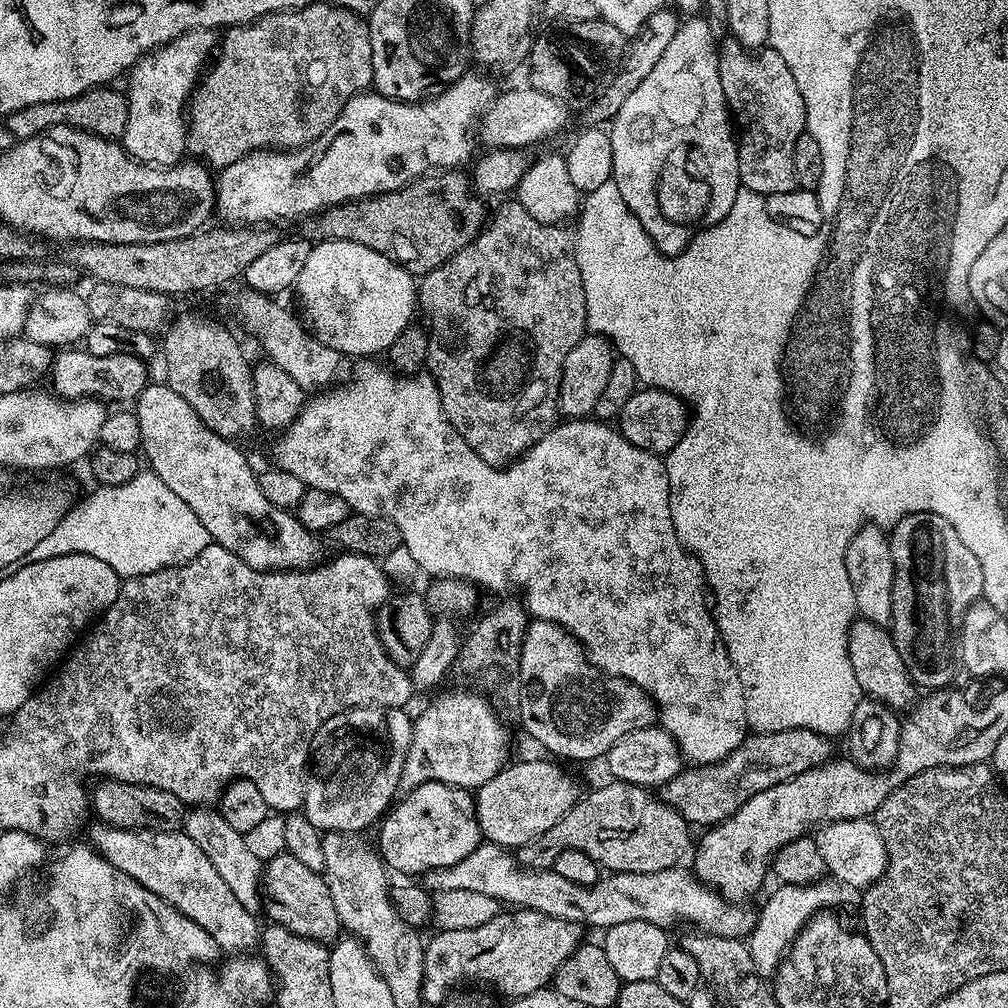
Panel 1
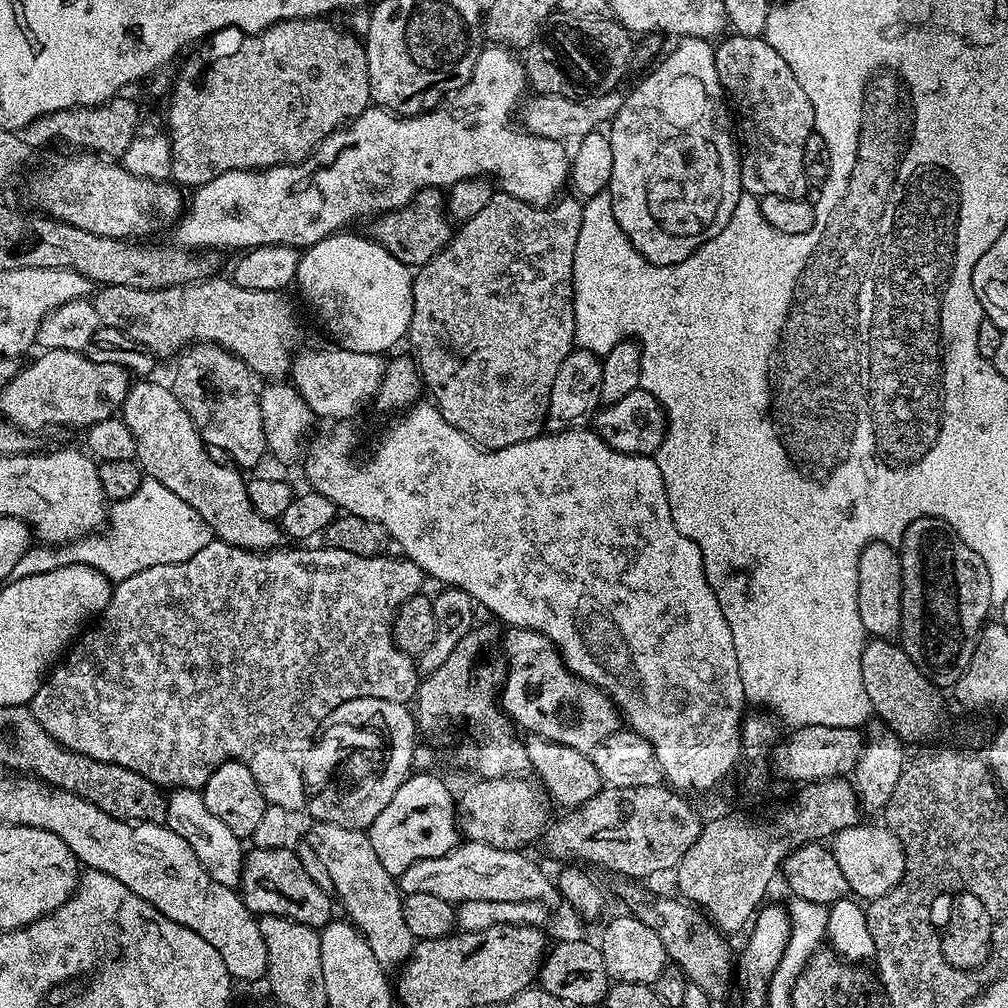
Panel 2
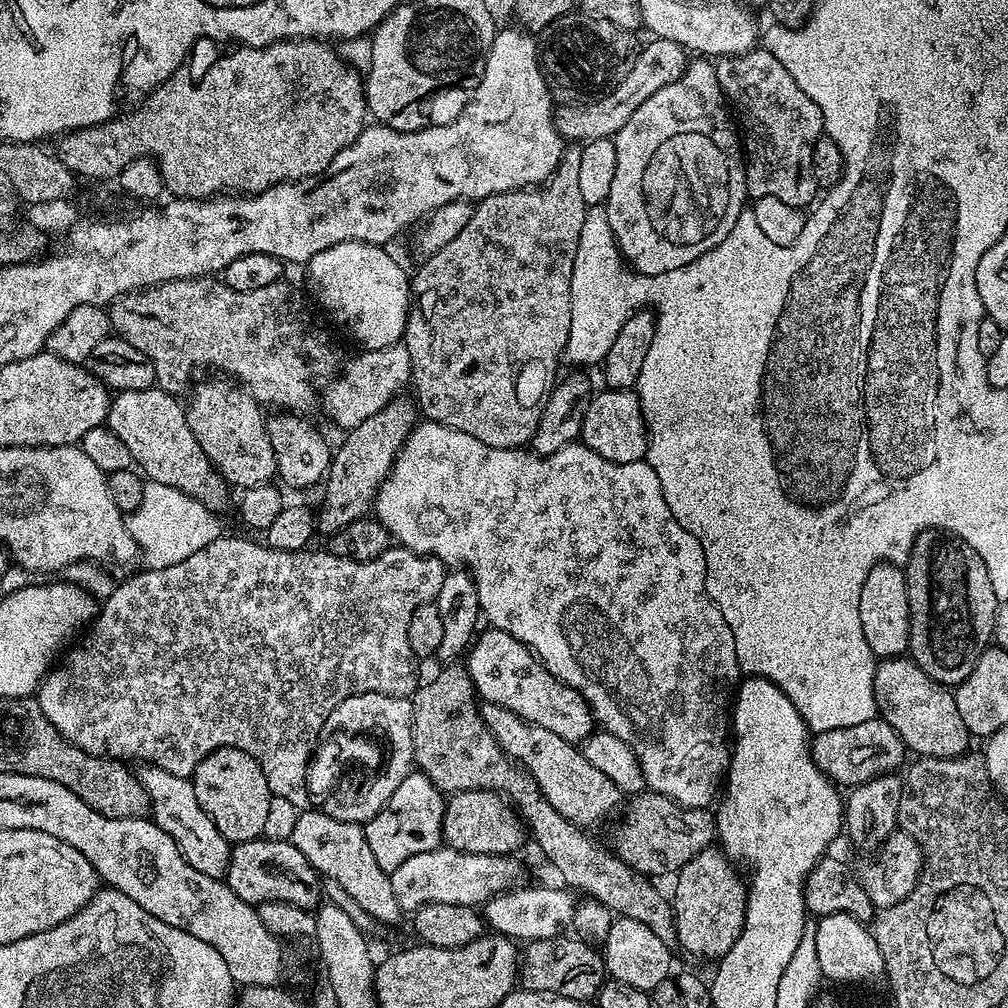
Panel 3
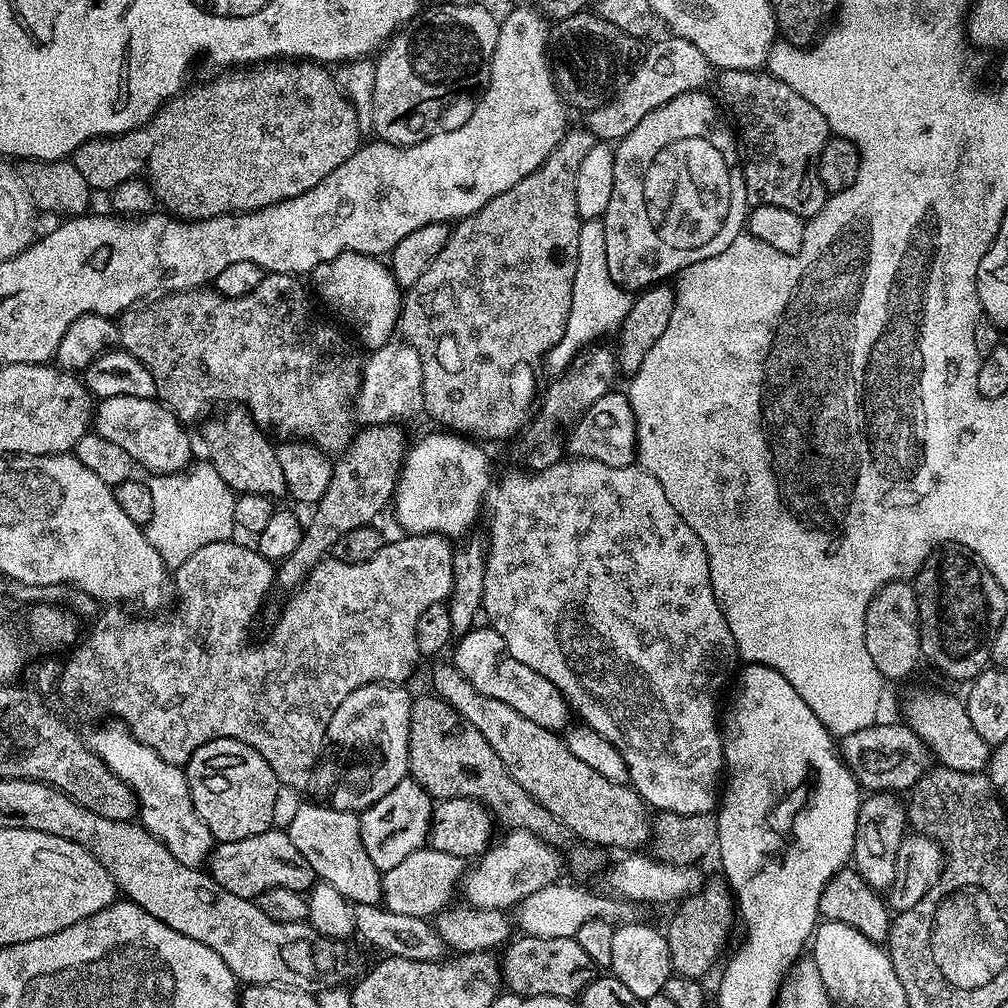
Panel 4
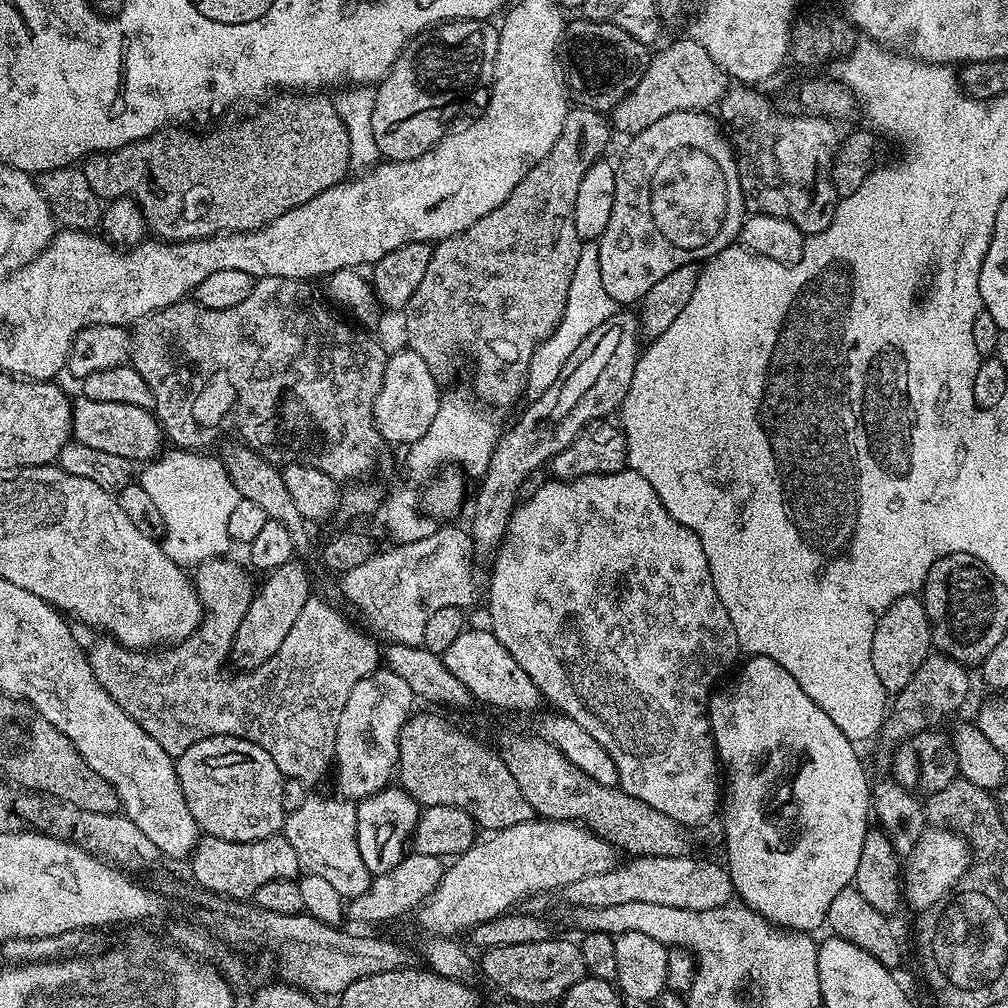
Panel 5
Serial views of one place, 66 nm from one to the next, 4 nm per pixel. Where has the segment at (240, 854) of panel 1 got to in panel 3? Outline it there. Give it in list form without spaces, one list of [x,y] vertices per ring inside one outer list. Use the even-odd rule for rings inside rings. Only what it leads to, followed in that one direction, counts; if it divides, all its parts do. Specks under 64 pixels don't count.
[[[144,766],[141,769],[138,772],[140,781],[142,786],[146,786],[152,799],[151,819],[155,820],[162,830],[166,830],[170,838],[174,838],[186,862],[190,862],[194,870],[210,874],[210,878],[215,880],[224,880],[228,871],[230,845],[228,839],[218,830],[218,826],[214,826],[210,814],[206,814],[206,810],[198,806],[198,798],[194,794],[191,779],[151,766]]]

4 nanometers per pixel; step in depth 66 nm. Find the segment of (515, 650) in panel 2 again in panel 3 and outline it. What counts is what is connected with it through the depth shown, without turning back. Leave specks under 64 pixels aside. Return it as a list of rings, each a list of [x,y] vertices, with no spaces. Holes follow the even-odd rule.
[[[491,626],[485,627],[485,629],[485,632],[483,629],[473,639],[466,652],[468,677],[471,678],[472,685],[476,687],[477,697],[481,701],[502,706],[506,710],[518,714],[526,722],[534,722],[534,726],[542,726],[546,730],[558,734],[558,738],[566,738],[566,742],[571,744],[579,745],[588,736],[591,736],[594,731],[594,717],[588,703],[582,698],[582,694],[578,694],[578,690],[566,686],[562,681],[556,680],[554,674],[550,674],[550,670],[546,670],[546,666],[536,659],[536,655],[532,651],[522,642],[518,642],[518,638]]]

